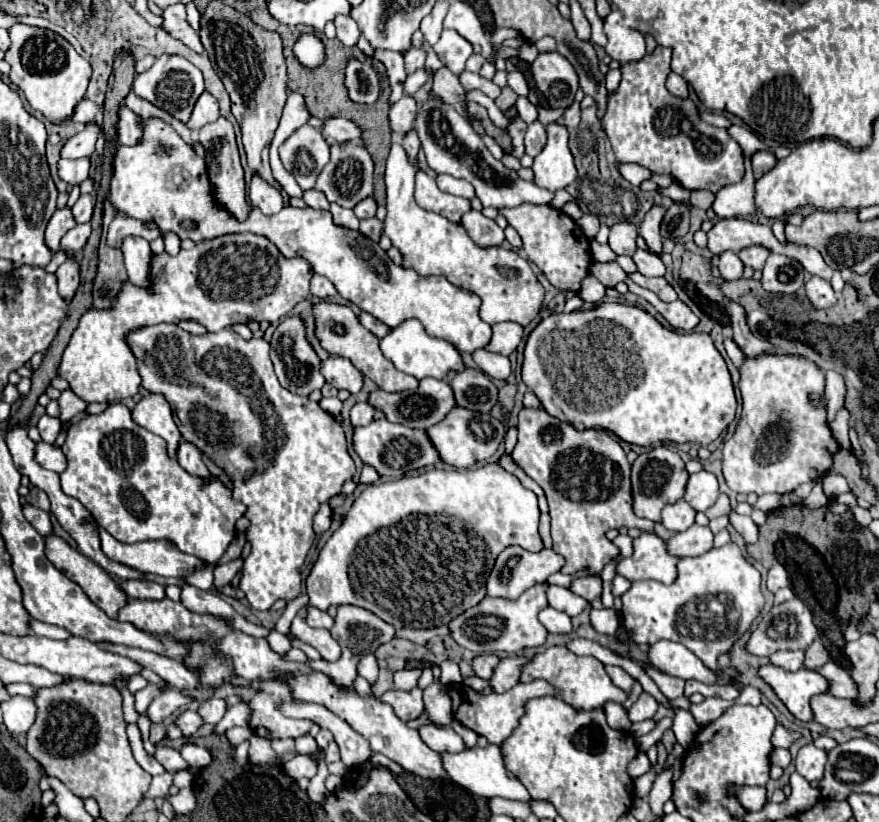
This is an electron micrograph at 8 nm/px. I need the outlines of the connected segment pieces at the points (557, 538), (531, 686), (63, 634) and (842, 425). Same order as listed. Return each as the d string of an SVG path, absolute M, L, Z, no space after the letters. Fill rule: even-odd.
M523 408L519 412L519 440L511 452L515 464L533 478L545 492L551 516L551 538L553 550L565 558L563 574L577 574L581 570L591 576L599 576L603 566L617 554L617 548L611 540L607 540L605 532L609 528L641 528L645 532L653 532L655 522L645 518L637 518L633 514L633 496L631 496L631 480L627 462L627 454L623 448L605 432L605 430L575 430L571 424L561 422L549 416L543 408Z
M533 680L529 684L519 682L505 694L483 694L469 686L457 686L457 684L449 684L445 692L451 698L453 718L457 722L461 722L465 728L473 730L477 736L485 736L495 746L501 746L501 742L505 742L505 738L509 738L509 734L513 734L513 730L517 728L517 722L521 720L521 714L525 714L525 702L529 702L529 698L557 696L557 690L553 690L553 686L549 686L549 682L545 682L545 680ZM457 692L459 692L459 700L461 700L459 704L457 704Z
M35 619L30 620L30 632L38 636L49 637L57 640L65 640L71 637L71 633L55 625L46 624Z
M841 408L841 410L835 414L835 420L833 420L833 422L827 422L829 430L833 430L833 438L837 438L837 442L841 442L841 448L845 448L845 450L851 448L851 444L849 444L849 432L847 432L847 430L849 430L847 418L849 418L847 410Z

